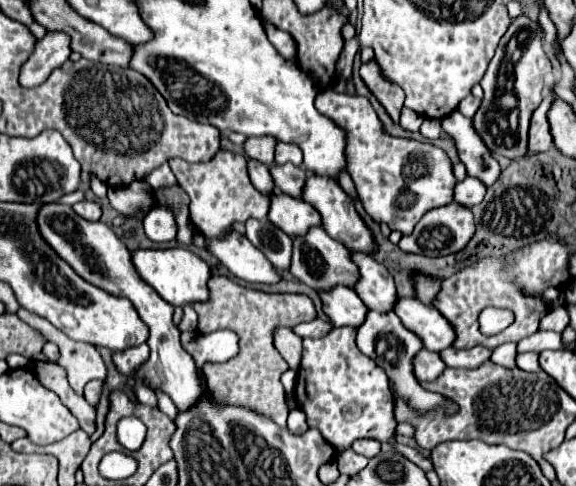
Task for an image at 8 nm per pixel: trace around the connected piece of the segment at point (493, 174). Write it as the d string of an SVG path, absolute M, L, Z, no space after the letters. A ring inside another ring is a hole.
M455 110L449 116L445 116L441 124L443 124L443 130L451 134L451 138L455 140L459 158L467 168L467 176L481 180L485 186L493 186L499 180L501 166L495 158L491 158L491 152L487 152L487 146L471 128L471 118L465 118Z

